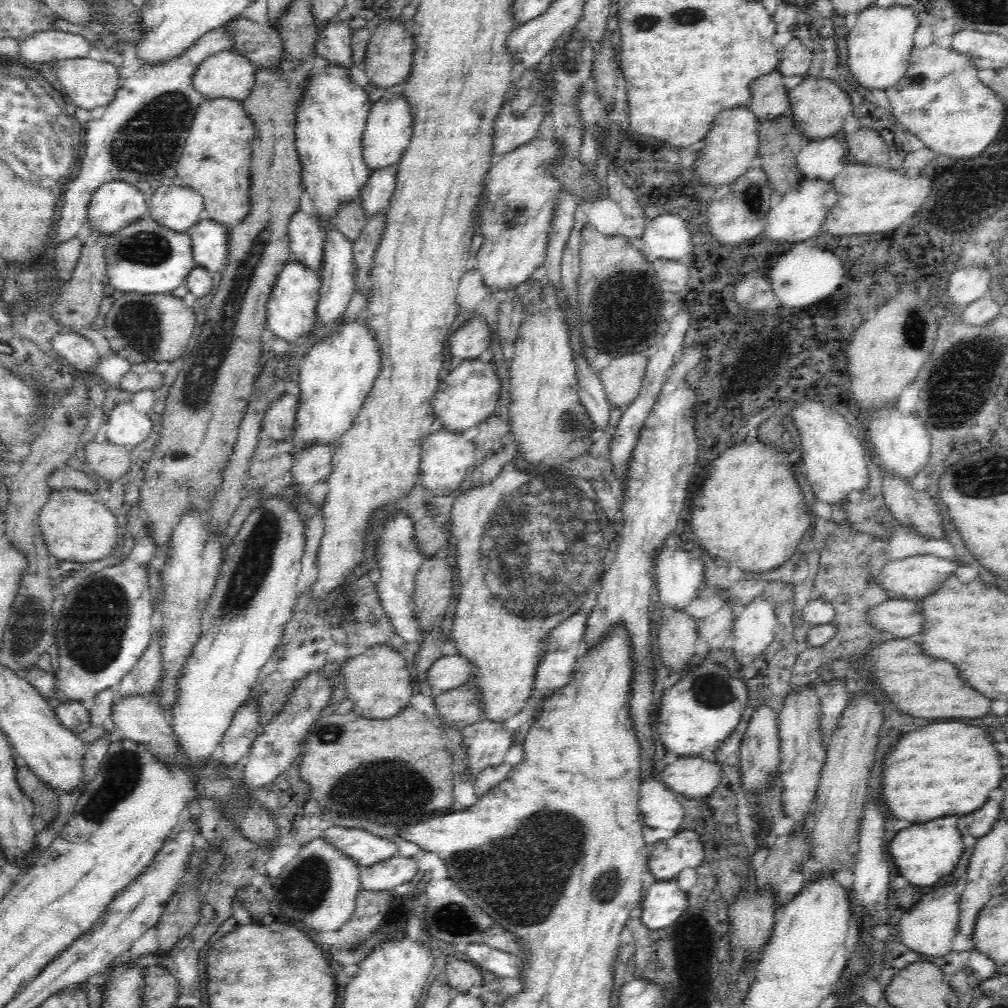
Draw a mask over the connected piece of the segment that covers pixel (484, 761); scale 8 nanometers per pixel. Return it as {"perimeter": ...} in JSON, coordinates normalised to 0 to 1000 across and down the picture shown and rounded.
{"perimeter":[[[474,715],[457,724],[458,741],[462,745],[462,764],[458,764],[460,778],[470,774],[484,761],[494,760],[501,755],[506,742],[507,730],[498,717]]]}

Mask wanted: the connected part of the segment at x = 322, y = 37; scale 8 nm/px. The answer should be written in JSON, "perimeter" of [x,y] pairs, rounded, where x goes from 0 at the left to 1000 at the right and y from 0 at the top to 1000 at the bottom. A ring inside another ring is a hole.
{"perimeter":[[[329,22],[321,24],[313,36],[313,61],[310,62],[311,71],[321,67],[323,63],[349,65],[349,49],[347,38],[349,31],[343,22]]]}

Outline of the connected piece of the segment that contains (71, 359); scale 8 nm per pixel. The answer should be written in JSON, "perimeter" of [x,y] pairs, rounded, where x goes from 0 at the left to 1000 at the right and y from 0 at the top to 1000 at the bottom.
{"perimeter":[[[63,329],[52,338],[55,350],[67,358],[66,362],[84,370],[96,370],[101,361],[101,352],[86,333],[73,329]]]}

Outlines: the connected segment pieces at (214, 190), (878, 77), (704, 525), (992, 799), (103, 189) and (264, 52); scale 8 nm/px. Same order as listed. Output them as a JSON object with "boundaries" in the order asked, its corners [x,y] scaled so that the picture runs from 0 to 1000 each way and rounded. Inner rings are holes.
{"boundaries":[[[[213,97],[203,99],[194,109],[189,121],[187,137],[183,144],[181,157],[175,162],[174,170],[179,184],[194,190],[201,196],[201,208],[204,208],[206,217],[229,229],[246,214],[249,209],[248,190],[248,160],[250,159],[250,142],[253,136],[253,127],[250,118],[246,116],[239,101],[234,98]]],[[[865,5],[857,10],[847,28],[839,34],[840,63],[845,78],[861,90],[879,89],[887,85],[901,67],[901,60],[907,40],[908,30],[912,26],[908,12],[903,7],[889,6],[874,8]]],[[[765,414],[752,425],[751,436],[745,439],[732,439],[716,447],[712,454],[703,460],[702,476],[691,488],[687,502],[687,528],[690,538],[698,548],[707,553],[714,553],[718,560],[728,560],[742,569],[764,567],[776,562],[792,544],[797,530],[802,526],[807,515],[802,502],[796,496],[796,487],[786,469],[786,463],[780,457],[780,449],[774,447],[772,440],[777,426],[776,414]]],[[[996,781],[988,782],[988,784],[984,784],[984,788],[980,788],[980,796],[972,804],[952,810],[950,819],[952,819],[954,829],[964,827],[972,832],[979,827],[980,823],[984,821],[984,817],[993,812],[994,790],[996,790]]],[[[128,181],[103,182],[90,196],[85,226],[113,232],[145,213],[146,198]]],[[[236,17],[222,26],[228,35],[228,51],[234,51],[252,65],[268,67],[278,64],[280,41],[268,24],[255,24],[244,17]]]]}

